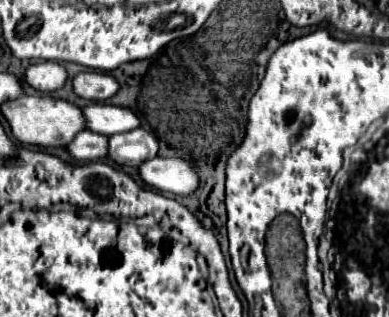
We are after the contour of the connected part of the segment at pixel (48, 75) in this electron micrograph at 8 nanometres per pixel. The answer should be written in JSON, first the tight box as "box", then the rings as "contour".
{"box":[25,63,67,91],"contour":[[[37,63],[25,71],[25,83],[37,91],[57,91],[67,83],[67,69],[61,63]]]}

